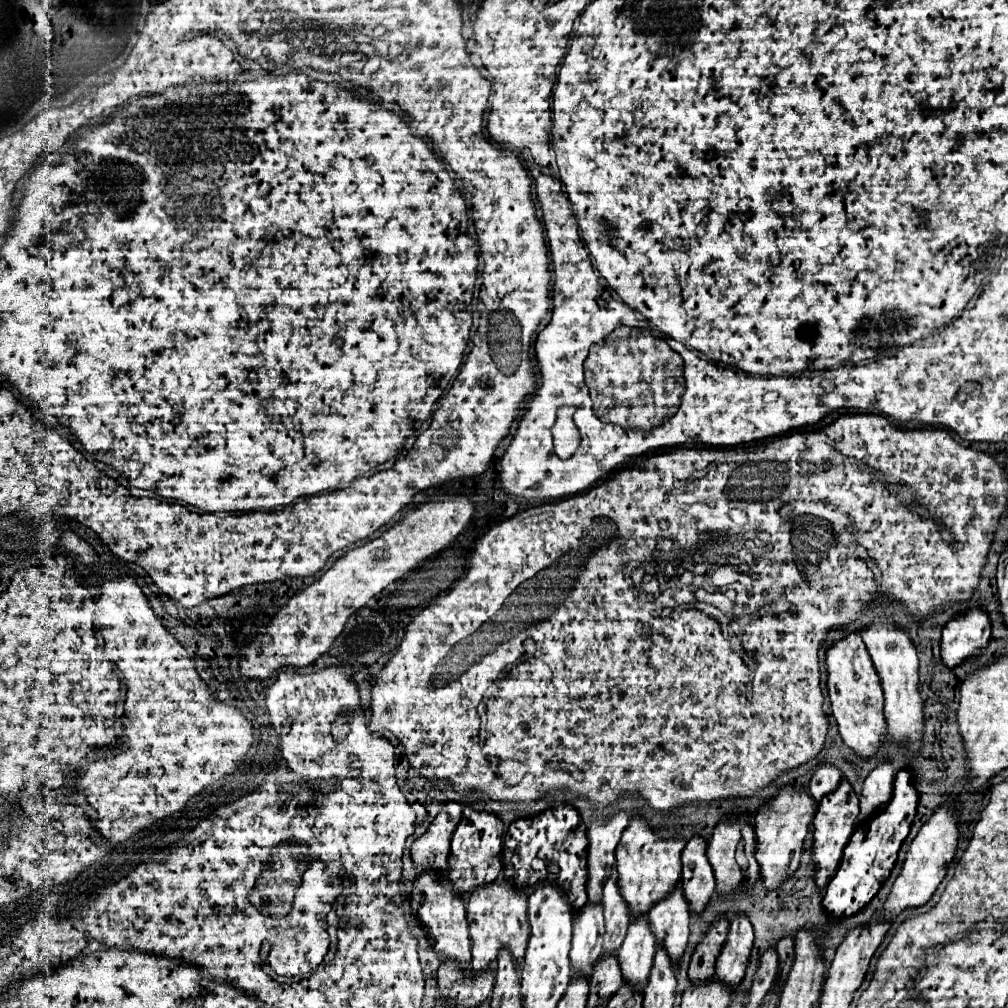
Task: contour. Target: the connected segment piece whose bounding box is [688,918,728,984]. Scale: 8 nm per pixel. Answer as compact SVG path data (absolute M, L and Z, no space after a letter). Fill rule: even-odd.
M722 918L710 926L710 932L702 938L696 952L692 954L688 970L688 978L692 984L696 984L696 980L712 980L712 976L716 976L714 972L716 956L720 954L720 948L724 946L726 938L728 938L728 922Z

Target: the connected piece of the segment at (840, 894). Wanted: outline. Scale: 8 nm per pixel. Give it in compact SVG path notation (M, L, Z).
M900 770L894 782L894 794L888 806L874 818L868 818L866 822L862 822L852 834L848 846L844 848L840 866L832 876L832 880L828 882L826 894L824 894L824 908L828 908L828 916L836 916L836 920L854 916L864 906L868 906L868 902L876 896L876 892L880 890L880 886L884 884L884 880L890 876L894 868L896 854L910 832L916 806L918 806L918 792L912 782L910 770Z

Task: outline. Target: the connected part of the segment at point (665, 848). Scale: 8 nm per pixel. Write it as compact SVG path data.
M634 816L630 818L630 826L622 834L622 840L616 850L616 866L618 866L618 888L622 898L630 908L630 916L636 912L648 912L660 896L668 896L672 888L676 888L682 872L680 854L684 850L684 838L678 840L660 840L644 818Z

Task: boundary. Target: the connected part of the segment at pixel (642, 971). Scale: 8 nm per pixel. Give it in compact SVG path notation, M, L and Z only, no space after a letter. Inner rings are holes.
M634 918L628 926L626 940L618 950L620 970L624 972L624 980L632 984L636 990L644 990L648 984L648 976L652 970L652 960L656 954L656 938L650 932L648 918Z

